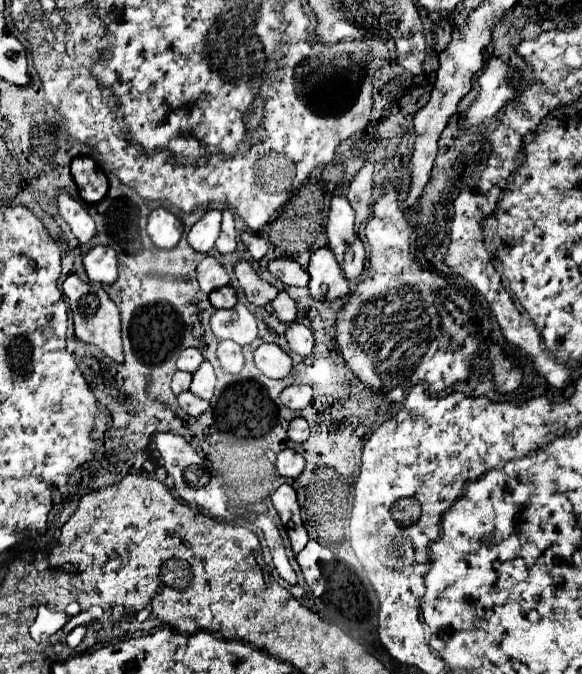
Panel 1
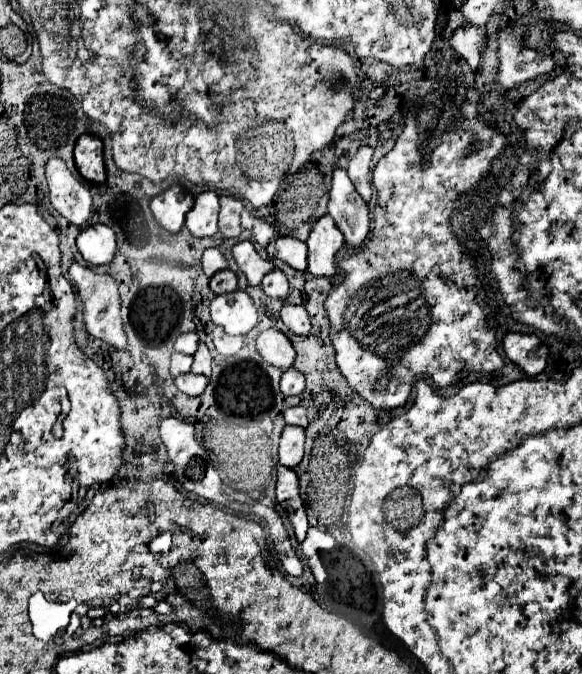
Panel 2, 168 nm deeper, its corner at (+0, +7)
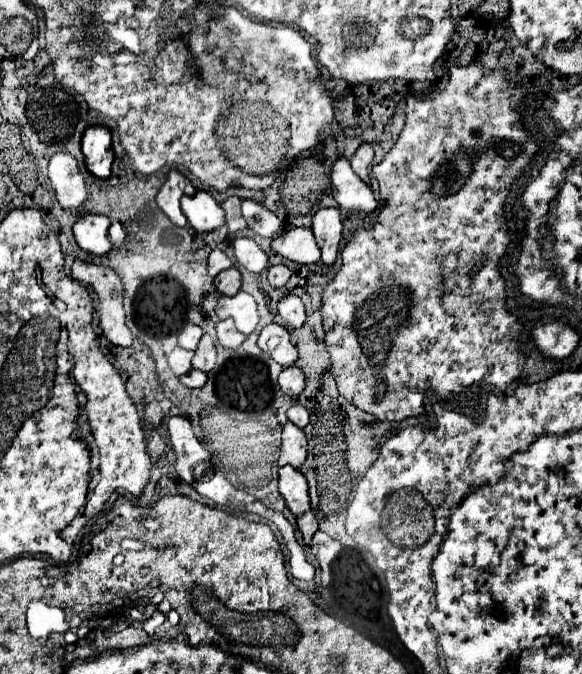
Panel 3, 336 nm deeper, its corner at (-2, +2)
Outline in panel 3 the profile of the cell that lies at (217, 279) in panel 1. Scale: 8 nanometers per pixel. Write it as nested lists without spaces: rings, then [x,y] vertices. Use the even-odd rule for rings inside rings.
[[[213,250],[211,254],[209,254],[209,264],[207,264],[207,268],[209,268],[209,274],[211,276],[217,276],[219,272],[223,272],[223,270],[227,270],[227,268],[231,268],[233,266],[233,262],[231,262],[231,258],[223,252],[223,250]]]

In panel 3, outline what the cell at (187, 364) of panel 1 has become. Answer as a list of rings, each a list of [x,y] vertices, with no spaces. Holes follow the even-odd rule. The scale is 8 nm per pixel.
[[[185,324],[185,328],[179,334],[179,346],[187,348],[187,350],[195,350],[197,344],[199,344],[199,340],[201,340],[201,336],[203,336],[203,330],[199,326]]]

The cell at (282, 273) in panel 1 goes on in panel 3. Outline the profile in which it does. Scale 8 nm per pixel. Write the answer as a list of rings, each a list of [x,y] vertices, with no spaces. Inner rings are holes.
[[[299,226],[299,228],[289,228],[281,236],[277,236],[271,242],[273,252],[299,262],[299,264],[315,264],[321,258],[321,250],[315,242],[315,236],[311,228]]]

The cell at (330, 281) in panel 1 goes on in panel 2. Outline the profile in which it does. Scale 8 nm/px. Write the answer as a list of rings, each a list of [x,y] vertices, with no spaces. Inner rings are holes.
[[[323,215],[311,229],[311,235],[307,239],[309,247],[309,273],[315,277],[335,277],[337,275],[337,263],[335,255],[343,247],[343,235],[337,231],[333,219],[329,215]]]

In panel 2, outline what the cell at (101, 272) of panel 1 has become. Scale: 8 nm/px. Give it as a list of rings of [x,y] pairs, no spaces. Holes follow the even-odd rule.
[[[91,225],[77,237],[77,247],[89,265],[107,265],[117,255],[115,233],[107,225]]]

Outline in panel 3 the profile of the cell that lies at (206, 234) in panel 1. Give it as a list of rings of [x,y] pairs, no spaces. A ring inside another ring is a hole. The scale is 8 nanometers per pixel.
[[[197,190],[195,196],[183,196],[181,208],[197,232],[211,232],[225,224],[223,208],[205,190]]]

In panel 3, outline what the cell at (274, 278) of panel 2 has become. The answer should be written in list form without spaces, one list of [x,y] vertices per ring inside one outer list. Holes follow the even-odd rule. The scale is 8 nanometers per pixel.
[[[277,264],[277,266],[271,266],[269,268],[269,276],[267,278],[269,278],[269,284],[271,286],[279,288],[279,286],[285,286],[287,284],[289,276],[291,276],[291,270],[285,264]]]

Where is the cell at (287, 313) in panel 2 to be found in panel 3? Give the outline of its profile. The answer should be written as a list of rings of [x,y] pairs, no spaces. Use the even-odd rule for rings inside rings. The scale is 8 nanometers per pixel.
[[[287,292],[279,300],[277,308],[279,308],[279,314],[285,320],[285,324],[289,324],[291,328],[301,328],[303,326],[303,322],[305,322],[305,308],[303,308],[303,302],[301,302],[299,296]]]

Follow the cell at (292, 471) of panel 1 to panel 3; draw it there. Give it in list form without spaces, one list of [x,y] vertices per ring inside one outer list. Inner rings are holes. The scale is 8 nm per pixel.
[[[287,422],[283,428],[283,444],[281,444],[281,456],[277,460],[279,466],[291,464],[293,468],[301,468],[307,456],[307,440],[301,428]]]

